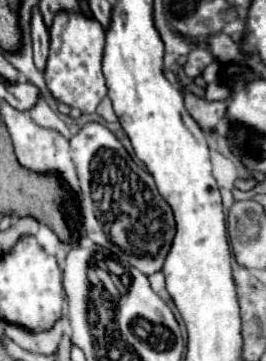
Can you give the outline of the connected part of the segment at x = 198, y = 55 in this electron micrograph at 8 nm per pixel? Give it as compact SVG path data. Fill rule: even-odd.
M197 47L197 49L193 49L189 55L187 55L187 63L185 63L185 75L187 77L197 77L197 75L201 75L203 73L203 69L207 67L207 65L211 65L215 59L213 59L213 55L207 51L207 49L203 49L203 47Z

